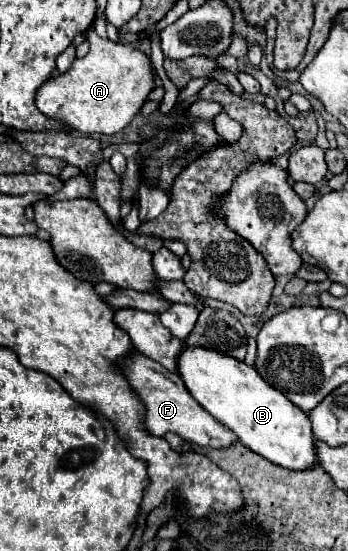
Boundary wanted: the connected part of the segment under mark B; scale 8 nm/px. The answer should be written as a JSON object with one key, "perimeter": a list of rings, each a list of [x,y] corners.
{"perimeter":[[[185,345],[177,359],[177,373],[191,397],[219,423],[229,427],[247,449],[287,469],[307,469],[317,461],[307,415],[291,405],[283,393],[267,385],[251,365],[213,349],[189,345]]]}

